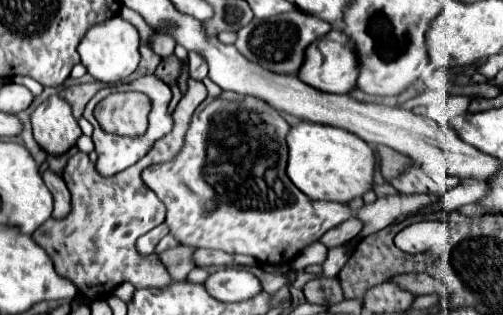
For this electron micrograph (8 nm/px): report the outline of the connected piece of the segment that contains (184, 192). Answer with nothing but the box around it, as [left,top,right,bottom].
[141,92,353,266]

